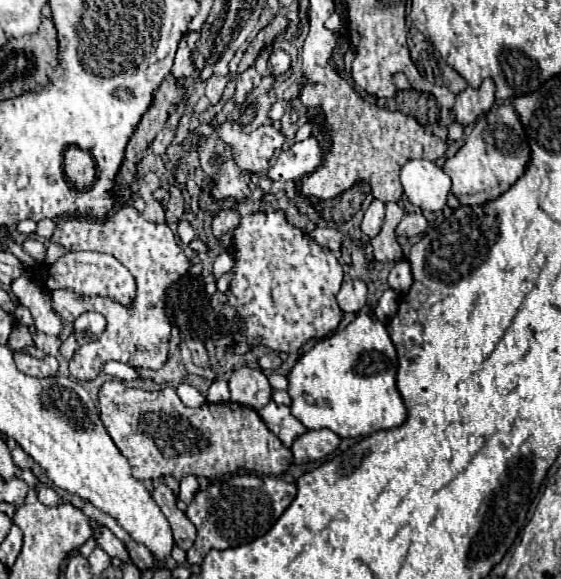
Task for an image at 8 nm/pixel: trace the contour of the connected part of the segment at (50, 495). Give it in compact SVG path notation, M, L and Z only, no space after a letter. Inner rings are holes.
M36 480L36 494L38 494L38 500L46 506L56 506L60 504L60 496L54 488L50 488L48 484L44 484L42 480Z

